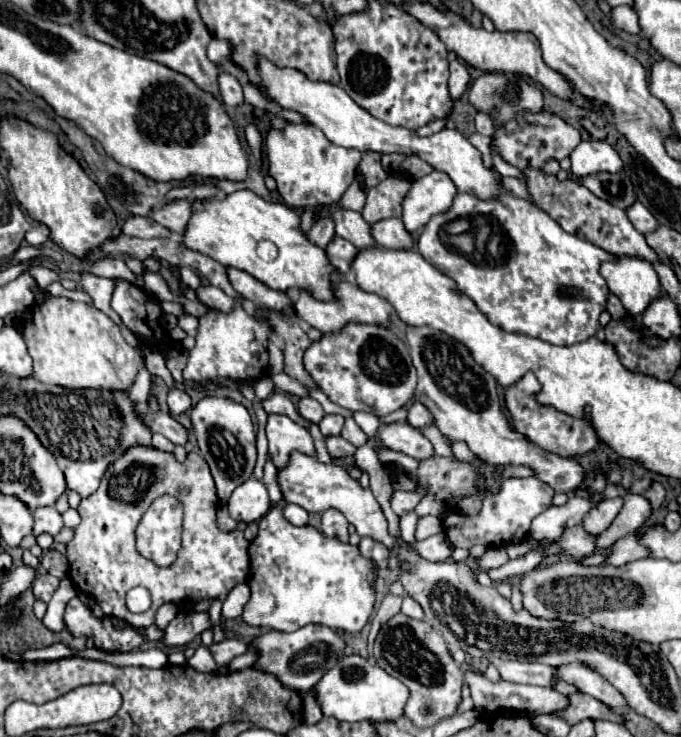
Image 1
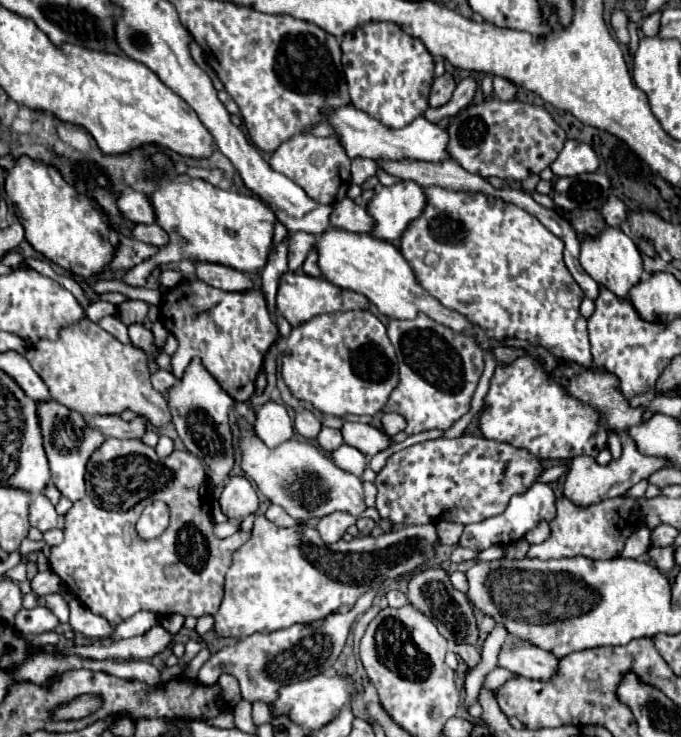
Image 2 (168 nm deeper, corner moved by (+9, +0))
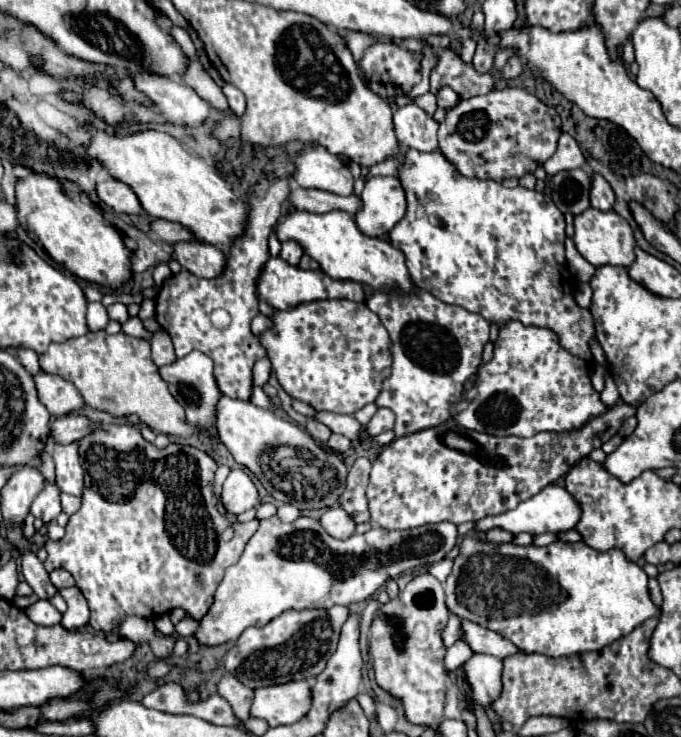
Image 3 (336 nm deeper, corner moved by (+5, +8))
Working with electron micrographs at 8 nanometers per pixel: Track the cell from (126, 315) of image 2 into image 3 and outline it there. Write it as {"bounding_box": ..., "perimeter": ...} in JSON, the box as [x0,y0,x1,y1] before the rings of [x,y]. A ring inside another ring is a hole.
{"bounding_box":[108,304,130,324],"perimeter":[[[112,304],[112,306],[108,306],[108,316],[112,318],[112,320],[118,320],[120,324],[124,324],[130,316],[128,316],[128,308],[126,308],[126,304]]]}

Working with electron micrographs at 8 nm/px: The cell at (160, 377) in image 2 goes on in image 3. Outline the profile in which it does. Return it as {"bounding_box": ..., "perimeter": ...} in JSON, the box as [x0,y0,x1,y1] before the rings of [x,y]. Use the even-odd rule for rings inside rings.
{"bounding_box":[150,330,176,366],"perimeter":[[[158,330],[150,338],[150,344],[152,344],[152,362],[156,366],[168,366],[168,364],[176,362],[172,340],[170,340],[170,336],[164,330]]]}

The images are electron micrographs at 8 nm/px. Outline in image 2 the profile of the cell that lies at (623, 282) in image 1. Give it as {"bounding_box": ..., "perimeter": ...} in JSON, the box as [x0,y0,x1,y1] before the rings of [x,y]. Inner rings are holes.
{"bounding_box":[580,226,642,298],"perimeter":[[[606,226],[598,236],[582,238],[580,264],[598,284],[610,288],[620,298],[628,296],[628,290],[640,282],[640,274],[642,274],[642,258],[636,244],[620,228],[612,228],[612,226]]]}

